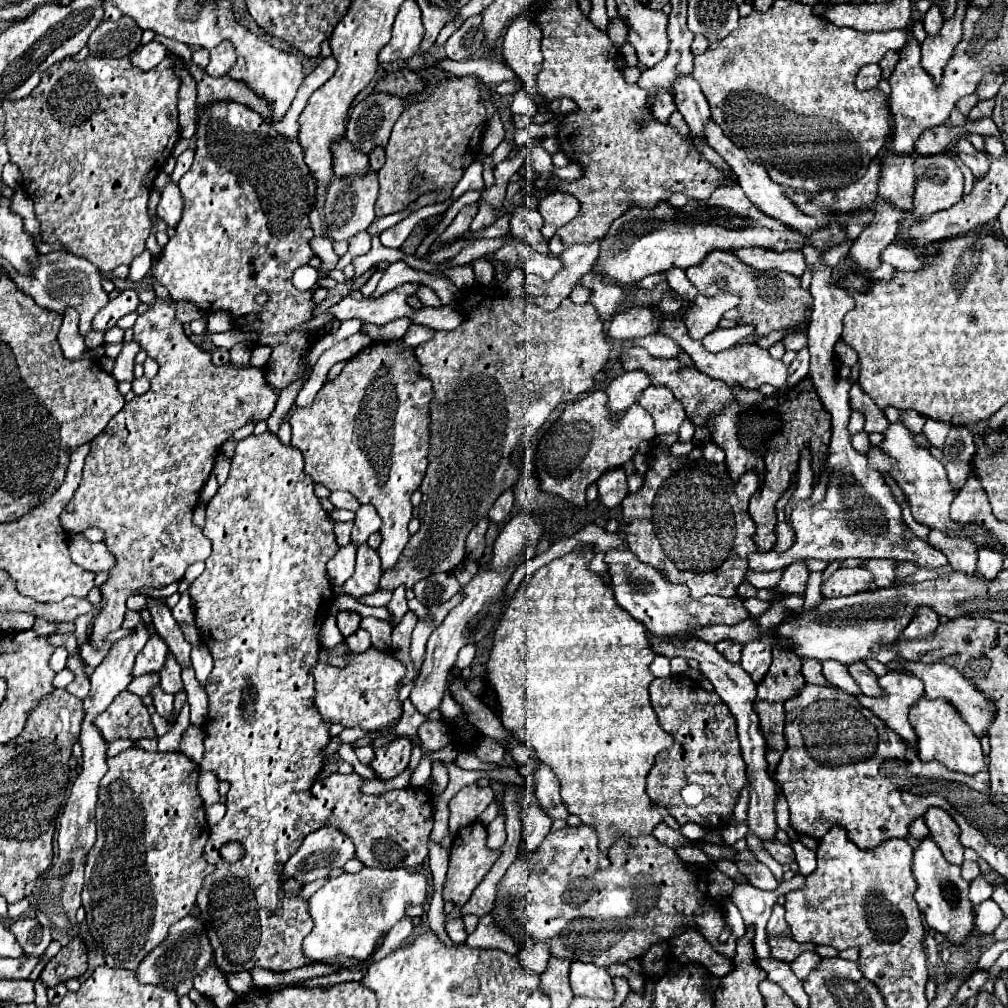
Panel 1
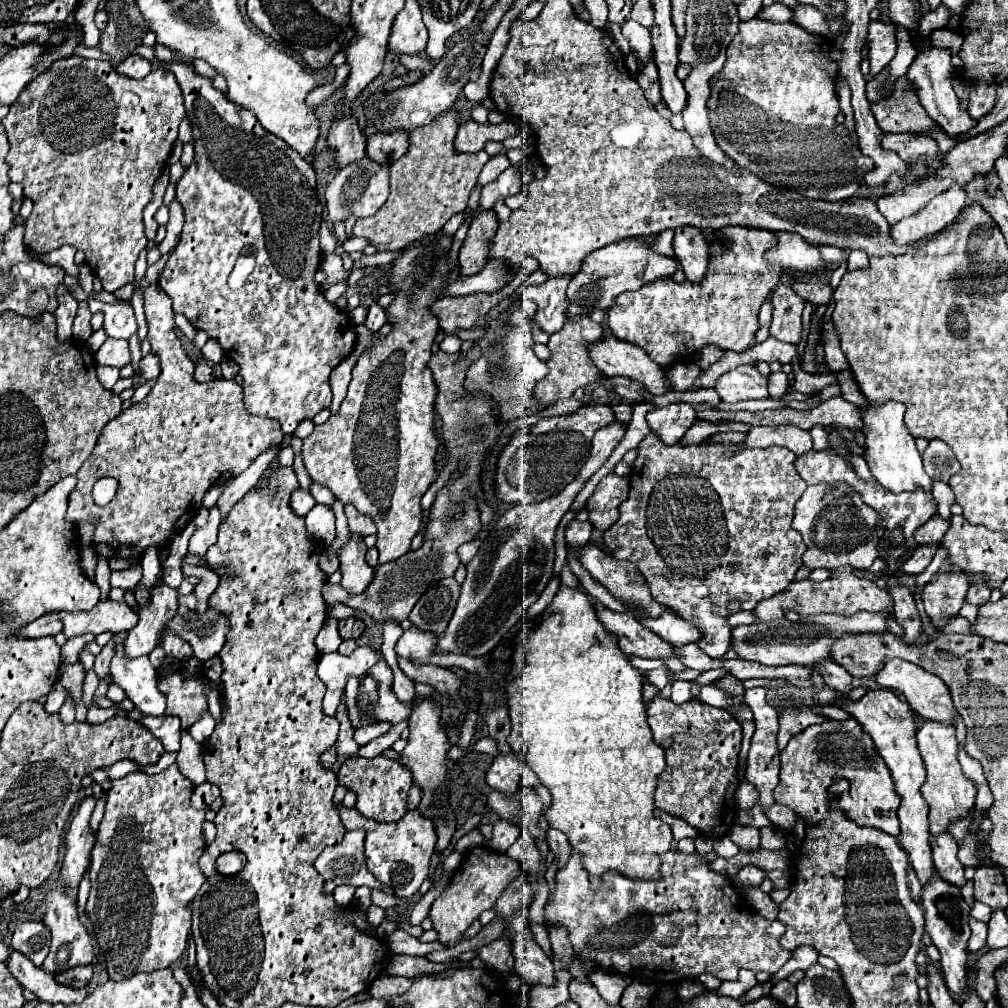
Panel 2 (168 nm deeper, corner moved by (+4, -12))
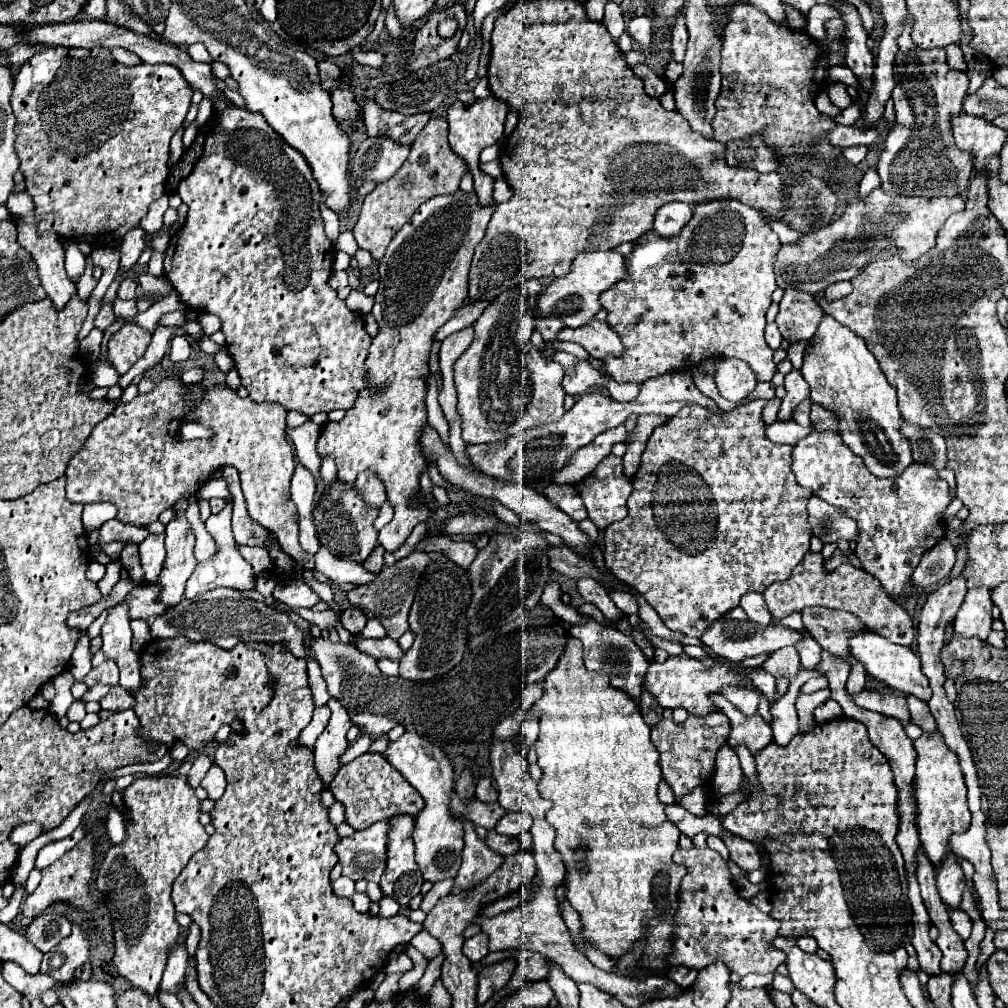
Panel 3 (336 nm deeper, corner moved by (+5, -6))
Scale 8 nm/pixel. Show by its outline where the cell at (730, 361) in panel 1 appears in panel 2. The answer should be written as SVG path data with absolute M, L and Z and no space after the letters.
M738 365L736 369L724 373L716 385L724 403L738 403L746 399L766 399L768 379L760 375L754 365Z

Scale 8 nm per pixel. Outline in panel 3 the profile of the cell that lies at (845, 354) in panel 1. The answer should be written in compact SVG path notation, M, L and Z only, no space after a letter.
M831 283L827 287L827 291L825 291L825 299L827 301L837 301L837 299L849 295L849 293L851 293L851 285L849 283Z

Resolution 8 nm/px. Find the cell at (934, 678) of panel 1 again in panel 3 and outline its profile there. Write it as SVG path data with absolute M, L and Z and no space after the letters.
M873 631L853 637L849 647L851 647L851 653L865 665L865 669L867 669L867 673L871 677L883 681L891 689L897 689L897 691L901 691L905 695L913 695L913 697L917 697L917 699L921 699L925 703L931 699L931 687L929 687L927 677L921 671L919 655L915 651L911 651L909 647L895 645L895 643L887 641L885 637L873 633Z

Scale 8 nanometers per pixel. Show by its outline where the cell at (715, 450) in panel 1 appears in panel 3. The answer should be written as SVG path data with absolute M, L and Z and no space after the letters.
M791 371L789 375L785 375L785 389L787 395L781 401L777 421L791 421L795 407L809 397L809 385L799 371Z

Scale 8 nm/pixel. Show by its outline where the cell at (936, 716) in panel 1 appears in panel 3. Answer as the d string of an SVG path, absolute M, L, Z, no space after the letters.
M923 733L919 739L913 741L917 751L917 773L915 773L915 799L917 799L917 825L919 825L919 839L931 863L939 865L939 861L949 853L947 841L951 833L963 833L971 825L971 813L967 809L967 787L963 781L963 773L959 769L959 761L955 753L951 753L935 733Z

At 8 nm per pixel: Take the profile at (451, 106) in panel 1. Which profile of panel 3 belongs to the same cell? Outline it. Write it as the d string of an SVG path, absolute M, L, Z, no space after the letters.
M433 115L427 125L417 135L415 143L411 145L411 153L403 167L391 177L391 181L377 185L375 191L371 191L361 207L359 219L353 225L355 241L361 249L367 249L377 261L383 257L389 241L393 235L413 217L413 213L423 205L427 199L437 195L449 195L459 191L459 183L463 175L467 173L467 165L451 153L447 143L447 121L443 117Z

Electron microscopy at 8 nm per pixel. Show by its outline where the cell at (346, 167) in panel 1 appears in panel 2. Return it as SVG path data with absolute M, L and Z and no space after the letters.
M352 115L334 119L328 133L328 147L336 153L338 167L362 159L366 155L366 135L360 131L358 119Z

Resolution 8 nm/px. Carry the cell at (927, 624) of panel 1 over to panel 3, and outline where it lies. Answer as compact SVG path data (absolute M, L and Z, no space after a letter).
M815 431L801 439L793 449L791 471L799 485L811 485L811 491L823 501L841 507L847 517L857 521L859 541L855 555L863 569L881 581L887 595L897 603L909 601L913 589L911 573L921 555L929 551L943 535L943 511L951 503L947 483L939 479L929 465L913 463L895 479L875 477L835 431Z

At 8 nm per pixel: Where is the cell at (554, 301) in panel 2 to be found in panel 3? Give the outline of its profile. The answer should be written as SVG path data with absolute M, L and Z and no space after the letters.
M537 317L535 319L535 329L543 335L545 341L553 341L563 327L565 325L563 321L559 321L559 317Z

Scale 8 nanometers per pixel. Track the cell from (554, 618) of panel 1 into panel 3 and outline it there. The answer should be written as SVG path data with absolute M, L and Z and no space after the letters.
M567 637L567 645L563 655L559 657L555 669L541 681L543 683L543 695L539 701L535 701L533 705L533 713L539 715L539 739L535 741L535 751L539 757L539 767L543 771L543 777L539 781L539 793L541 797L553 801L553 807L547 811L547 821L549 825L555 827L557 837L555 837L555 849L561 853L563 863L567 867L567 901L571 903L571 907L581 915L583 921L583 933L585 937L599 947L603 953L607 953L609 957L617 959L623 955L623 951L627 951L633 941L637 941L639 937L647 937L647 949L641 961L641 967L647 967L651 971L659 971L659 969L667 969L667 965L663 965L663 957L671 951L671 937L673 937L673 915L677 909L677 893L679 893L679 881L685 875L685 869L679 869L677 863L673 863L673 853L679 847L679 829L675 827L675 823L671 823L663 809L665 805L659 801L657 797L657 785L661 781L661 767L659 767L659 751L655 749L655 745L649 739L649 731L651 727L643 721L637 701L627 693L623 693L621 689L615 689L609 683L609 677L605 673L597 673L597 671L589 671L583 665L583 649L579 645L579 639L575 637Z

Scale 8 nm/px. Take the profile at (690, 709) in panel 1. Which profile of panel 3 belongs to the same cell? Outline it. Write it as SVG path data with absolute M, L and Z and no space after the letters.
M711 711L703 717L689 715L685 723L661 719L655 727L651 727L651 741L661 753L659 765L663 769L663 781L671 787L677 799L691 793L697 787L705 787L707 793L713 793L713 787L709 785L715 773L715 755L725 745L729 733L731 725L723 711Z

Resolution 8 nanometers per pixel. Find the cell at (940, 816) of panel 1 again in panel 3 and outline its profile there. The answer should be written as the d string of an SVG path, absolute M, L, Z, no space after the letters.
M949 853L937 867L937 885L939 885L939 895L945 901L945 905L957 909L961 899L963 899L963 891L965 891L965 875L963 869L957 861L957 857L953 853Z

